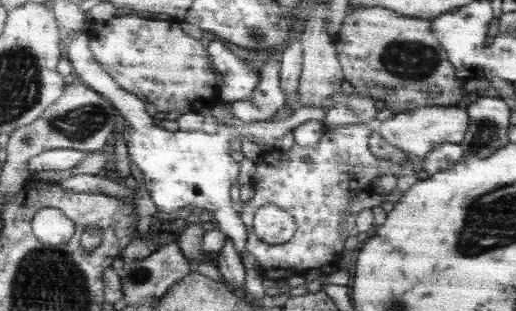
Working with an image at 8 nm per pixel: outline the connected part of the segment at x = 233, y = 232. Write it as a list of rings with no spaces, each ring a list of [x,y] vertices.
[[[86,21],[83,27],[74,32],[67,50],[67,58],[71,62],[72,73],[77,75],[88,87],[96,89],[104,99],[114,105],[118,112],[119,120],[124,124],[122,131],[124,140],[134,164],[141,170],[145,188],[154,202],[157,211],[175,212],[182,208],[197,211],[213,212],[217,217],[218,229],[221,234],[230,239],[232,246],[238,253],[242,253],[247,244],[247,232],[243,222],[232,210],[232,202],[228,198],[228,188],[237,182],[238,162],[234,162],[228,154],[228,142],[230,138],[236,138],[238,132],[244,132],[240,140],[257,141],[262,145],[273,148],[273,139],[291,132],[292,129],[306,120],[320,121],[325,109],[320,107],[298,107],[292,115],[288,115],[277,121],[260,121],[257,123],[243,123],[236,117],[230,116],[219,102],[210,108],[211,115],[222,122],[224,126],[218,128],[215,133],[207,134],[203,131],[184,132],[165,130],[162,126],[154,125],[154,118],[146,112],[146,104],[142,98],[138,98],[114,80],[108,71],[96,61],[90,49],[90,26]]]

